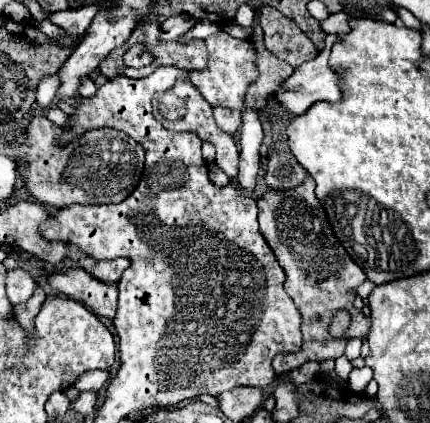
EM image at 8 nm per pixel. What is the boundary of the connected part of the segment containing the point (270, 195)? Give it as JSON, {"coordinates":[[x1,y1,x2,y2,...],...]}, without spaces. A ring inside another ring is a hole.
{"coordinates":[[310,175,302,181,302,185,294,189,272,189,266,187,264,195,258,199,258,223,260,233,274,251,278,263,282,265,286,273,284,291,292,297,296,303,300,315,302,315,302,333,304,333,304,345,298,353,284,353,276,355,272,365,276,373,288,373,304,365,306,361,326,361,326,359,338,359,344,355,346,343,354,337,366,339,370,321,364,317,360,309,354,307,356,289,362,285,368,277,364,271,352,261,352,257,346,253,346,249,336,239,332,225,328,221,328,215,320,203,320,199,314,195,314,181],[336,309,348,309,352,315,352,325,348,333,340,339,328,339,326,325,328,317]]}

